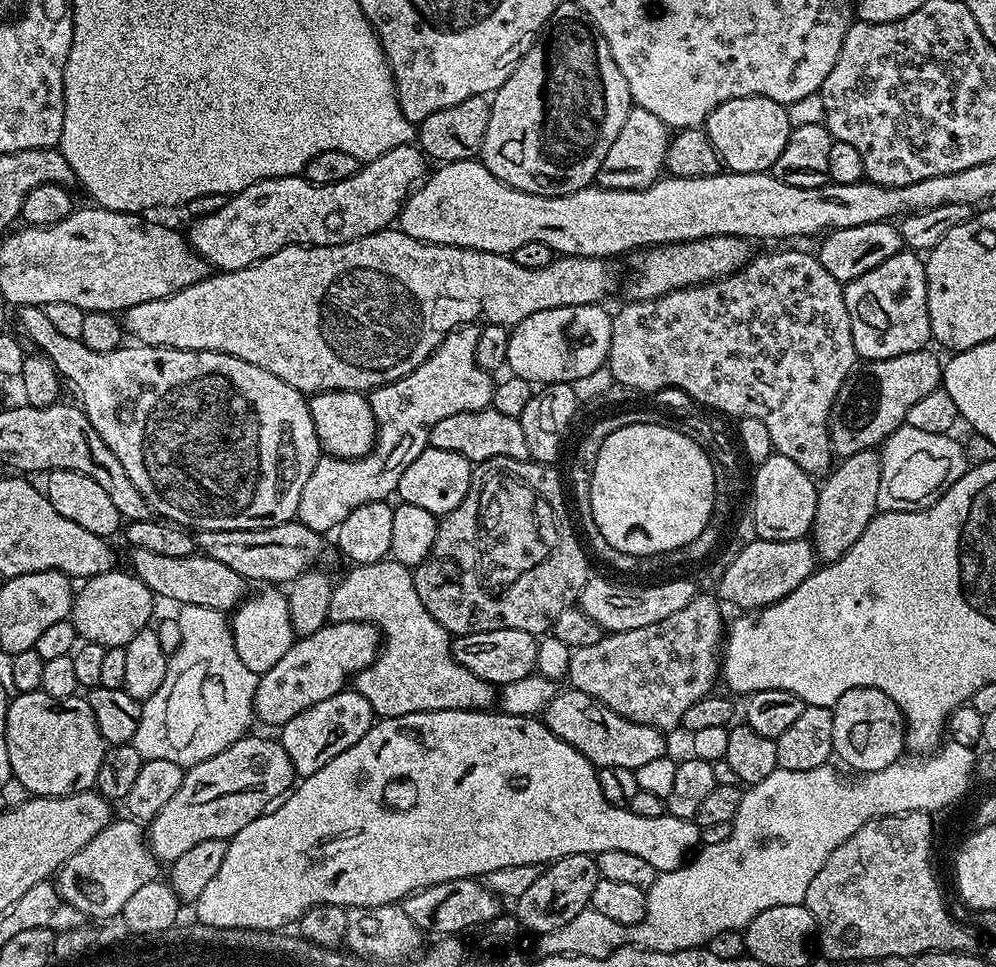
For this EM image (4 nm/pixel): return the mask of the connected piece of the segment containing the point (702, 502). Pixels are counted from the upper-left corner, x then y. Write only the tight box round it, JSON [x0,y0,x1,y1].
[588,422,715,556]

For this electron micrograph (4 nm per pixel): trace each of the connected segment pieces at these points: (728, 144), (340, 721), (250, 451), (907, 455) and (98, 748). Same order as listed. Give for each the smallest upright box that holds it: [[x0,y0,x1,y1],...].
[[706,96,792,172],[278,690,374,778],[48,340,321,530],[878,426,968,512],[6,691,105,797]]

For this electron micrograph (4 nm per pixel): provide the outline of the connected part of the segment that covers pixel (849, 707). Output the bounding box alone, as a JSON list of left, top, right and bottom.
[832,688,906,774]

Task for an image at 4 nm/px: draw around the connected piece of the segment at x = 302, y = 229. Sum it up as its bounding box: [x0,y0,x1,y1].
[186,144,426,272]

